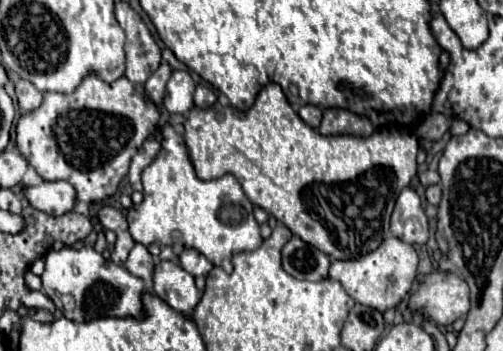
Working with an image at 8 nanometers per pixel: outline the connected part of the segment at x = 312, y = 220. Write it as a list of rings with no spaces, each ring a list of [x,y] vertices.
[[[266,85],[258,97],[256,97],[256,103],[248,109],[248,111],[238,111],[234,107],[222,107],[220,103],[214,103],[210,109],[198,109],[198,107],[192,107],[186,123],[184,123],[186,131],[184,131],[184,139],[186,139],[186,145],[190,149],[190,157],[192,157],[192,163],[194,163],[194,169],[196,169],[196,175],[200,179],[216,179],[216,177],[222,177],[226,173],[234,175],[238,179],[238,183],[242,185],[246,197],[262,207],[264,211],[268,211],[270,215],[274,215],[280,223],[284,223],[294,235],[298,235],[302,241],[306,241],[308,245],[324,251],[326,255],[330,255],[332,259],[356,259],[356,257],[362,257],[370,251],[374,251],[388,235],[390,235],[390,213],[394,209],[394,203],[398,199],[398,193],[402,189],[406,189],[412,181],[412,177],[416,175],[416,155],[418,155],[418,139],[410,133],[402,133],[398,129],[376,129],[370,137],[354,137],[354,135],[320,135],[316,129],[312,129],[310,125],[306,125],[300,115],[290,107],[286,95],[282,93],[282,87],[280,85]]]

